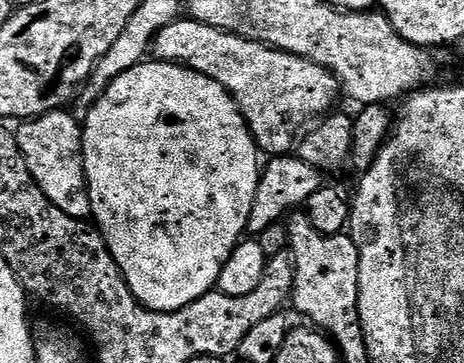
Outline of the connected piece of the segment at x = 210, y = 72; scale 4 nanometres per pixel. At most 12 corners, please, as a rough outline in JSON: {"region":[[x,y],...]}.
{"region":[[192,18],[156,59],[233,95],[258,149],[292,153],[332,113],[323,66]]}

